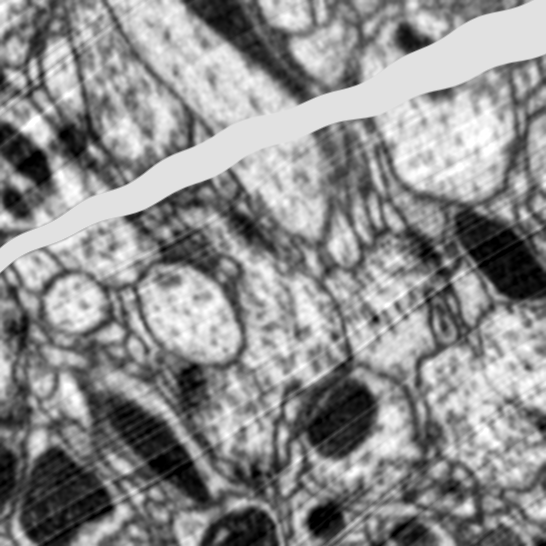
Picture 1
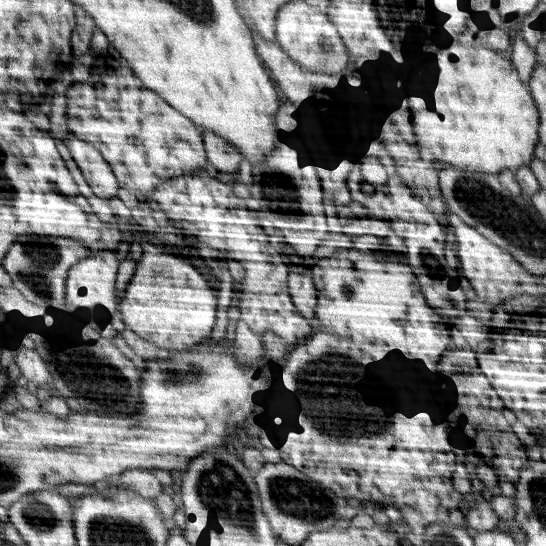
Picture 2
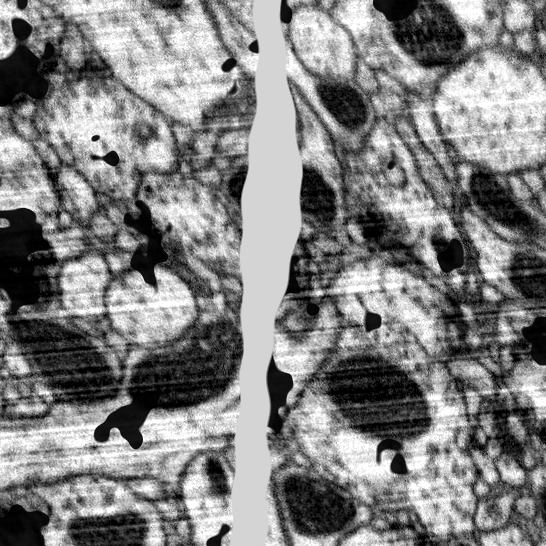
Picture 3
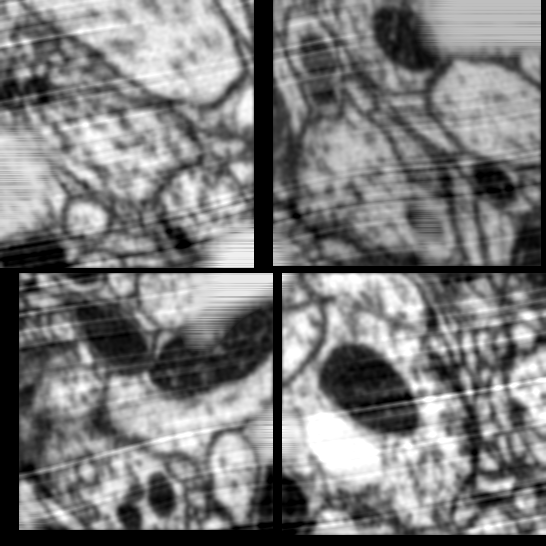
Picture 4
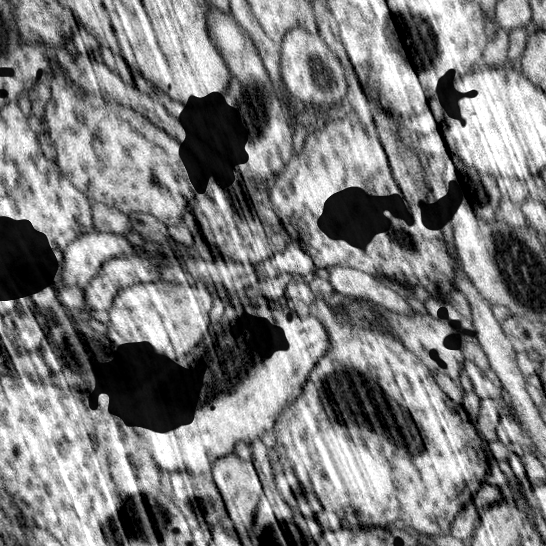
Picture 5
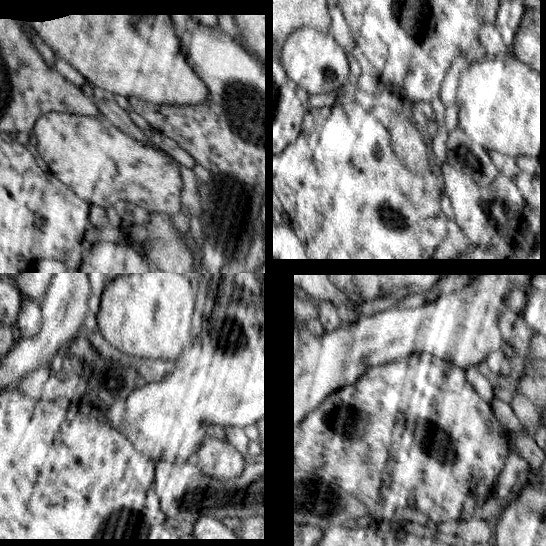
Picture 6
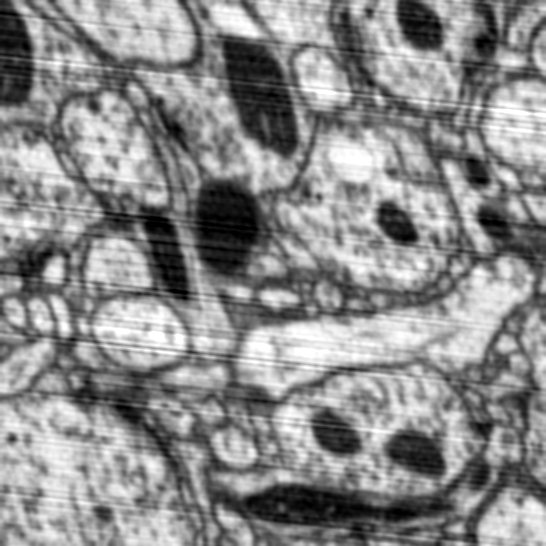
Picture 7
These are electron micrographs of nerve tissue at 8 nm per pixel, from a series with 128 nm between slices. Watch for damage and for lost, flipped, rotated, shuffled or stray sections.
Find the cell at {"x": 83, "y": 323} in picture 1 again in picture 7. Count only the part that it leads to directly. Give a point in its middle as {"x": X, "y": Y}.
{"x": 113, "y": 266}

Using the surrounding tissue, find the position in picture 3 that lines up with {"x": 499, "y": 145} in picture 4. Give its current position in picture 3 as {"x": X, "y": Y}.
{"x": 499, "y": 149}

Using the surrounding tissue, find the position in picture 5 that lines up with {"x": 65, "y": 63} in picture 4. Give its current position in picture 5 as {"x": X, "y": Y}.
{"x": 93, "y": 58}

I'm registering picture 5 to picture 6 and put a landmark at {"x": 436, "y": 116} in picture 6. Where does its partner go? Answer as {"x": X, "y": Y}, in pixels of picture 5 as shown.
{"x": 439, "y": 138}

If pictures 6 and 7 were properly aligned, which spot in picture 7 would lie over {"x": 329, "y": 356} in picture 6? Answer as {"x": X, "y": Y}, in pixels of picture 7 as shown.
{"x": 321, "y": 337}

